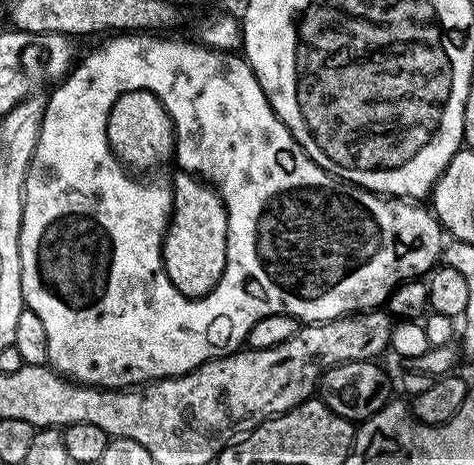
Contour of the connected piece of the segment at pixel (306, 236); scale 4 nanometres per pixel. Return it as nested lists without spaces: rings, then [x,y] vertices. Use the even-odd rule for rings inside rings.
[[[147,32],[120,33],[118,36],[108,37],[104,46],[89,51],[84,58],[82,55],[71,73],[46,95],[45,116],[25,180],[25,212],[21,220],[21,292],[25,292],[26,309],[41,316],[45,336],[49,336],[47,360],[52,370],[78,382],[80,386],[98,386],[108,390],[139,388],[161,378],[177,378],[180,374],[187,374],[198,366],[203,366],[212,358],[236,353],[246,343],[253,324],[257,324],[257,320],[265,316],[288,314],[298,318],[303,324],[332,322],[334,318],[382,307],[400,282],[426,275],[435,269],[445,247],[445,231],[440,226],[439,219],[426,205],[375,194],[360,186],[352,186],[350,182],[340,182],[338,178],[325,172],[325,168],[317,165],[296,144],[289,128],[277,117],[246,57],[235,52],[211,50],[207,46],[199,45],[195,40],[177,42],[173,38],[161,37],[165,36],[154,36]],[[133,89],[148,90],[159,98],[175,126],[174,161],[177,160],[182,171],[194,174],[214,186],[227,210],[227,249],[231,251],[227,256],[227,270],[204,298],[187,298],[177,292],[163,267],[163,236],[167,233],[167,223],[171,221],[173,193],[168,179],[166,182],[163,178],[143,176],[138,182],[137,179],[130,178],[135,176],[121,164],[106,138],[106,122],[109,120],[110,109],[119,96]],[[235,249],[243,250],[243,254],[235,254]]]

